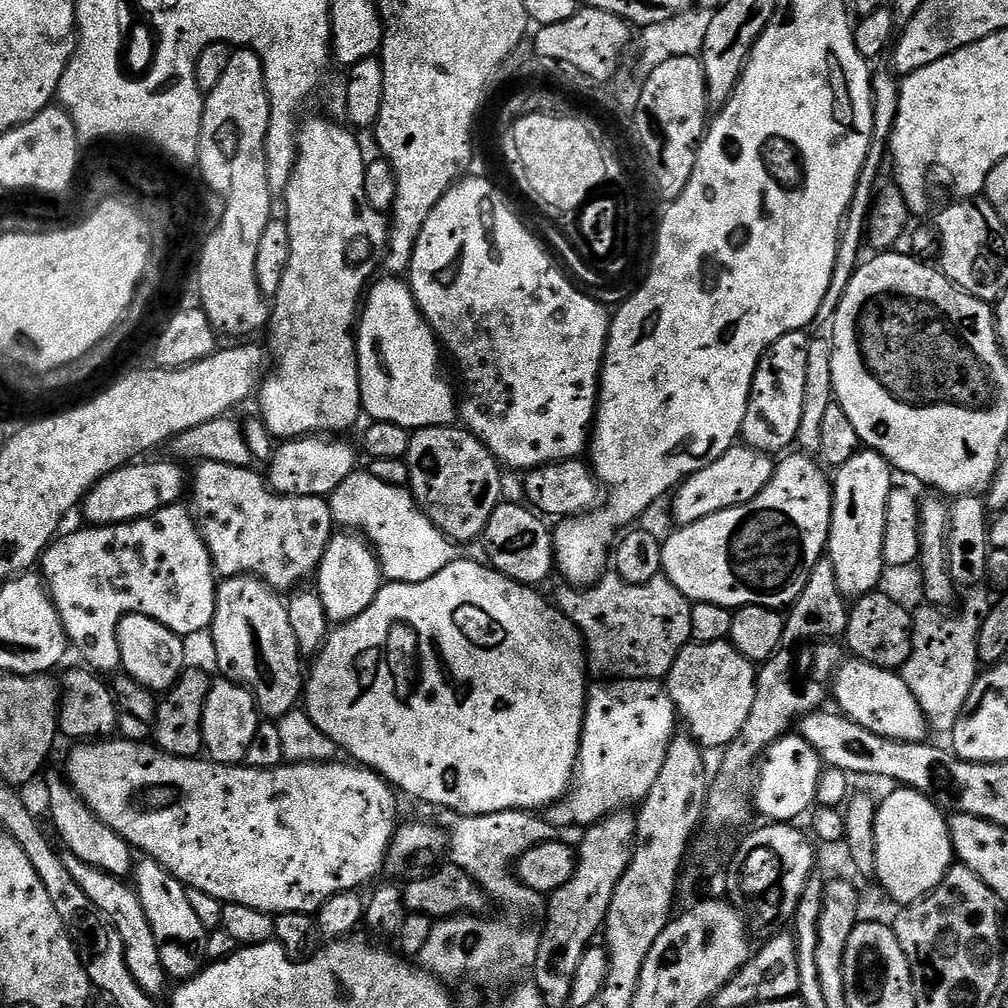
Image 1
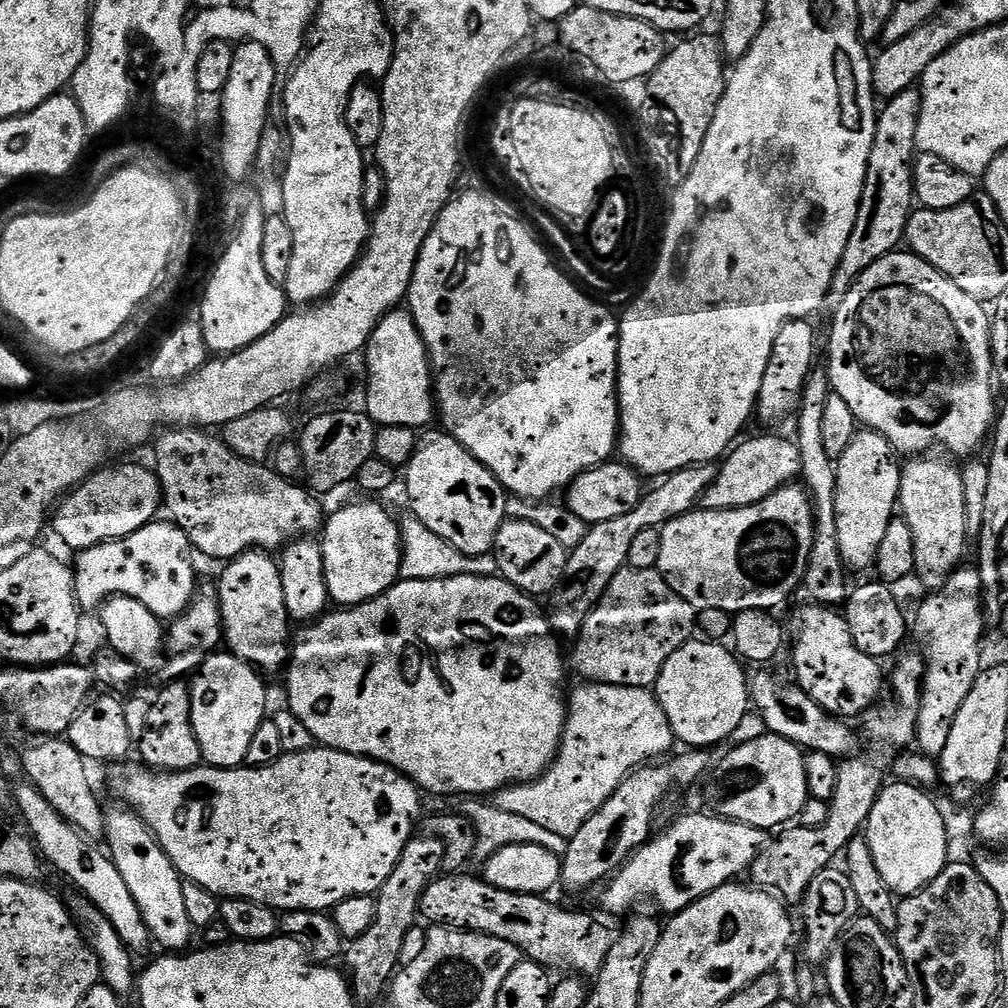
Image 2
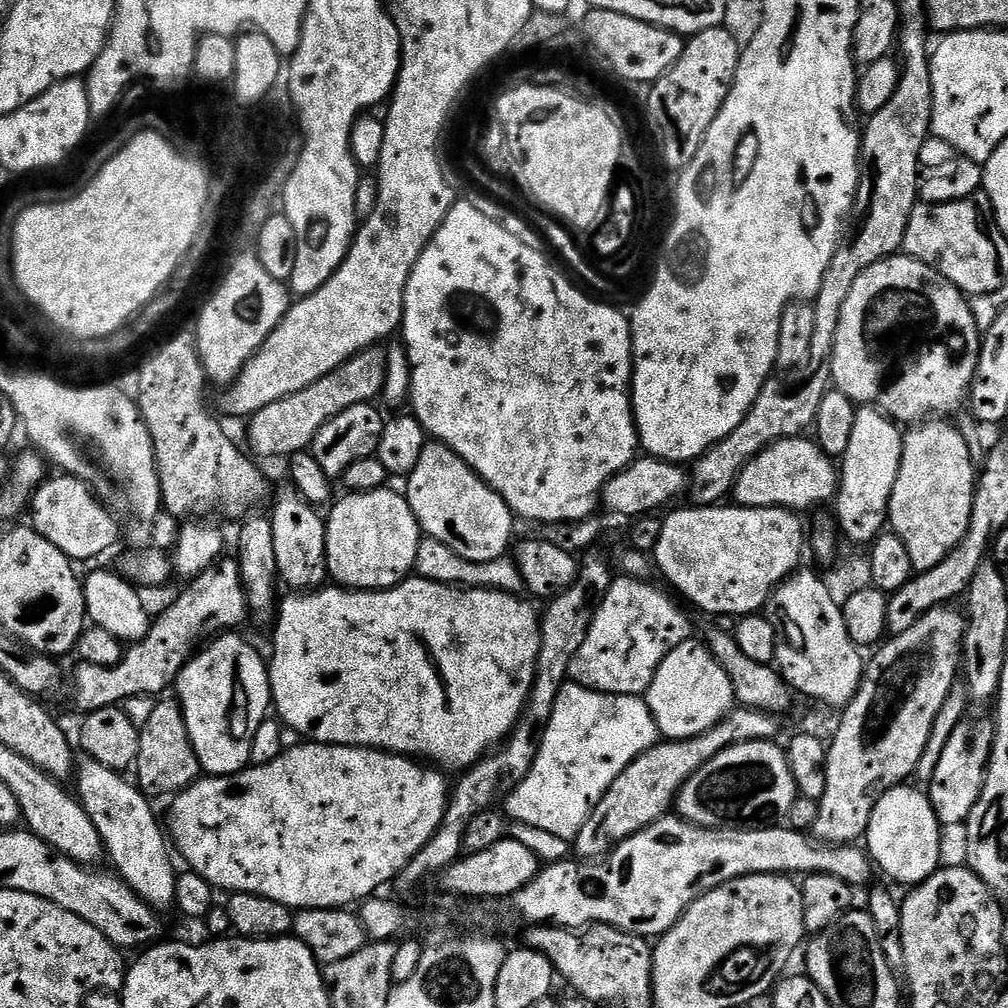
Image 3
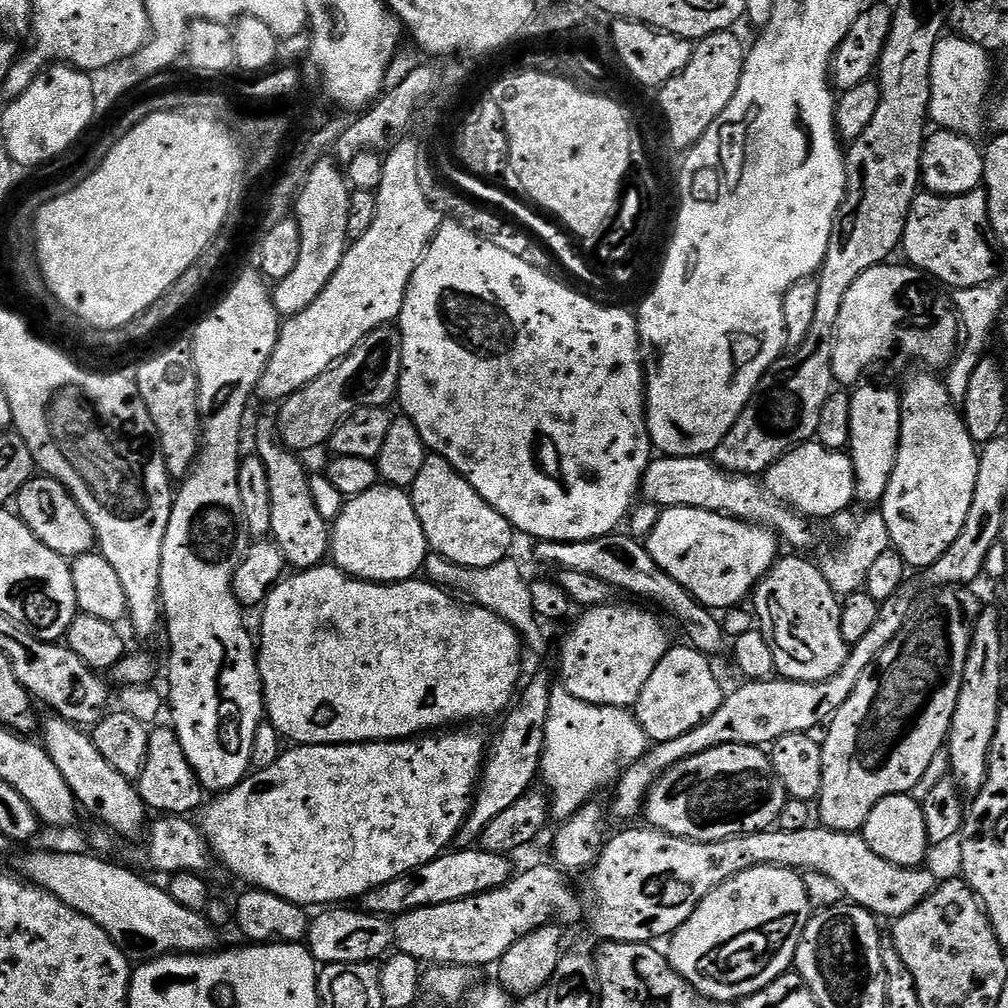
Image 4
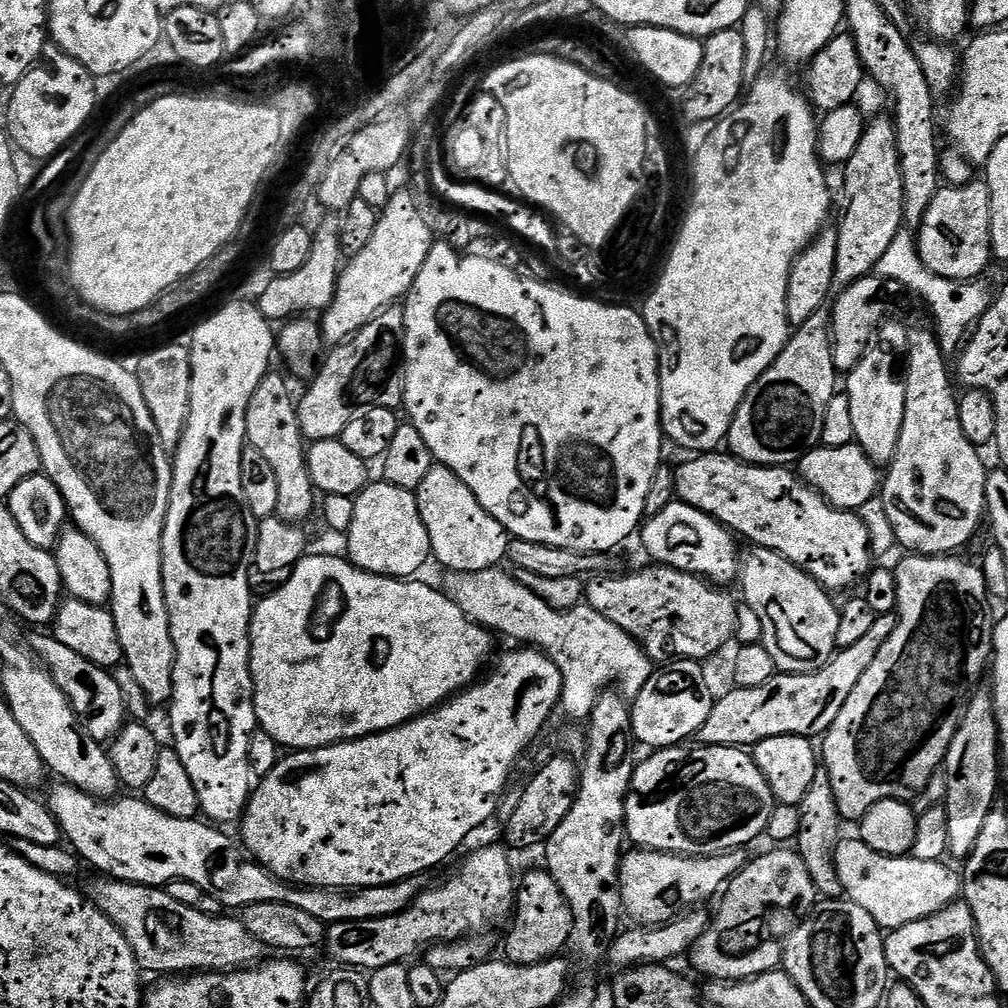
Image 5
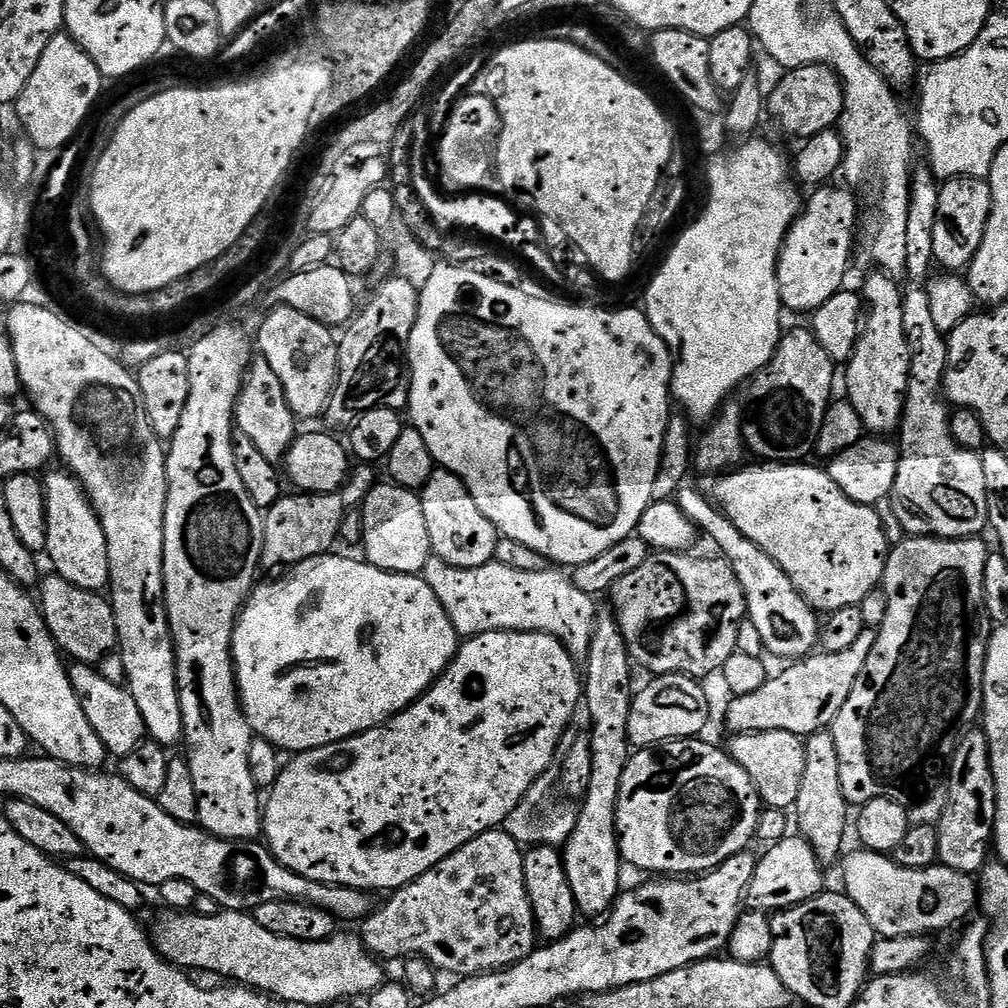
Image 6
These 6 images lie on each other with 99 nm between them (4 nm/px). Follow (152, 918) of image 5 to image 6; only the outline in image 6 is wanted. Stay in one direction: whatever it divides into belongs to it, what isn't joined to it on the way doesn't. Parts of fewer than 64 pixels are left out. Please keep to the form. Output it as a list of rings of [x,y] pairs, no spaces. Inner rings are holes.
[[[216,910],[213,916],[192,915],[196,914],[169,915],[172,917],[168,921],[164,920],[157,926],[156,936],[154,932],[156,951],[178,968],[201,968],[204,972],[217,972],[220,976],[229,976],[232,979],[229,981],[237,985],[247,986],[280,1002],[289,1000],[292,1004],[332,1004],[335,1000],[346,999],[347,996],[363,997],[371,994],[385,983],[385,965],[369,952],[359,935],[336,934],[326,940],[295,940],[270,934],[270,930],[258,926],[255,915],[247,911]]]

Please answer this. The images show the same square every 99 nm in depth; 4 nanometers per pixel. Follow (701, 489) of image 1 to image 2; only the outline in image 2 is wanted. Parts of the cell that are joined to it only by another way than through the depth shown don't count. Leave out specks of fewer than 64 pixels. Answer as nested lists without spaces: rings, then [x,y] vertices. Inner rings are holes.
[[[756,436],[753,440],[743,440],[727,453],[726,459],[719,465],[716,480],[709,486],[702,501],[705,509],[721,512],[761,504],[771,492],[791,485],[795,481],[792,479],[800,476],[800,451],[795,439]]]

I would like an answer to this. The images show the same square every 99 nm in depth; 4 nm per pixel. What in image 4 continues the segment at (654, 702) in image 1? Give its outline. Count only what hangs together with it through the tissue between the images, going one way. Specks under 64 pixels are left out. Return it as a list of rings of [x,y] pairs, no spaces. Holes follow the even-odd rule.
[[[562,686],[553,687],[550,694],[550,714],[546,718],[546,742],[544,757],[540,763],[542,784],[550,797],[550,812],[557,821],[570,819],[579,808],[593,799],[592,796],[603,784],[611,785],[617,779],[622,766],[641,760],[648,751],[650,741],[646,730],[638,722],[635,711],[614,706],[598,706],[590,702],[582,702],[582,698],[574,698]]]

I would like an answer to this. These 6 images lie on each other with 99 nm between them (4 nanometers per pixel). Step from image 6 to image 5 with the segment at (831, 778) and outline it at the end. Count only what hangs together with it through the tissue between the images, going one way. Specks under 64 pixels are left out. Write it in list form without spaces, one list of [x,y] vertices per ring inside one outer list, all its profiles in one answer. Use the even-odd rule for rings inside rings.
[[[817,771],[814,782],[810,782],[810,790],[806,790],[806,798],[802,798],[799,806],[802,814],[802,830],[798,837],[798,851],[802,862],[806,862],[806,870],[821,897],[830,900],[841,899],[844,896],[844,887],[836,869],[836,845],[842,839],[840,833],[842,817],[838,810],[838,802],[834,802],[834,786],[830,786],[827,772]]]

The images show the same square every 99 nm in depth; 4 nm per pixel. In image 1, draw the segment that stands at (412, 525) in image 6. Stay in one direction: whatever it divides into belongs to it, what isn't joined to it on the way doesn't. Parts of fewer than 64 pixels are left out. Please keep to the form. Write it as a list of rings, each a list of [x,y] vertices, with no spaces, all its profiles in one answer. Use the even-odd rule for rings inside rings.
[[[337,531],[326,546],[326,554],[322,554],[322,562],[314,577],[314,591],[322,598],[322,606],[329,621],[339,626],[358,618],[358,614],[362,614],[362,610],[366,610],[366,606],[374,602],[381,587],[380,560],[376,557],[372,545],[355,531]]]

